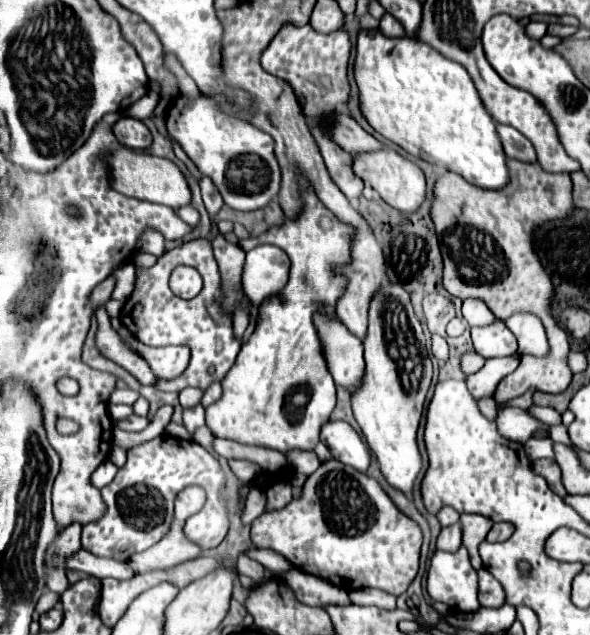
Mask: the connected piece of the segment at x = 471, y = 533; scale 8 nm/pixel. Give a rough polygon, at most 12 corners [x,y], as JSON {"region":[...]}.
{"region":[[462,514],[464,546],[476,570],[482,568],[478,544],[492,522],[480,514]]}

